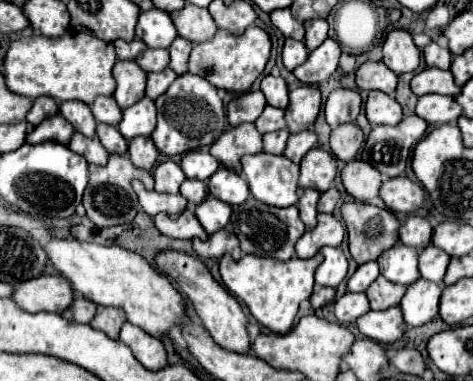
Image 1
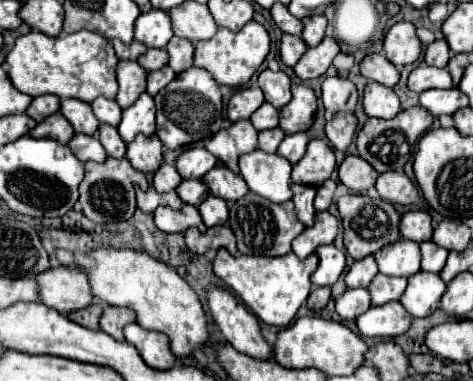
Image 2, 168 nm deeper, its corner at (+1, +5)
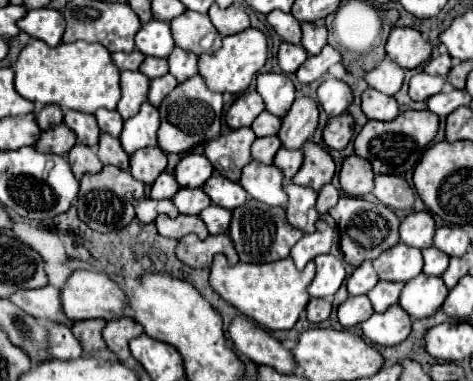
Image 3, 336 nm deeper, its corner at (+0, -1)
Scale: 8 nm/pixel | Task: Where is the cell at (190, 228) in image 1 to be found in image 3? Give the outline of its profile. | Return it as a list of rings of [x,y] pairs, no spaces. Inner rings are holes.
[[[161,214],[161,216],[155,220],[155,224],[157,224],[159,234],[165,236],[165,238],[175,238],[175,240],[179,240],[179,238],[191,234],[191,232],[197,234],[201,240],[209,236],[209,232],[207,232],[207,228],[205,228],[205,224],[203,224],[203,220],[201,220],[199,216],[179,214],[177,218],[169,218],[167,214]]]

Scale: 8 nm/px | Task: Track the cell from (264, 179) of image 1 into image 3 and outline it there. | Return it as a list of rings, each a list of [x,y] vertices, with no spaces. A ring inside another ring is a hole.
[[[251,160],[241,174],[239,184],[259,202],[269,206],[287,206],[287,194],[283,192],[283,172],[273,164],[261,164]]]

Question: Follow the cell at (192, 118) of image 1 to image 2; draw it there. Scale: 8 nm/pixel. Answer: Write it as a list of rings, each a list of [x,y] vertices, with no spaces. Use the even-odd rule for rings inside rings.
[[[188,68],[180,72],[156,96],[156,136],[168,150],[182,148],[210,138],[222,128],[222,94],[216,80],[202,68]]]

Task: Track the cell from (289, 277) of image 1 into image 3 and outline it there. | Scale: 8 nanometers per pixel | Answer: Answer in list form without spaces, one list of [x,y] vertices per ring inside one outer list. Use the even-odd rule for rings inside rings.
[[[223,254],[215,256],[211,264],[209,284],[211,288],[235,306],[241,314],[255,320],[267,330],[291,330],[309,302],[307,286],[315,278],[315,264],[309,262],[303,270],[297,270],[291,258],[283,258],[269,264],[235,264],[229,266]]]

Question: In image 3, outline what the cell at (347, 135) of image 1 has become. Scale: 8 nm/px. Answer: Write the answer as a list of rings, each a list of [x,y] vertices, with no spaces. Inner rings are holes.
[[[349,112],[329,118],[323,130],[323,142],[327,148],[343,150],[351,138],[353,138],[353,116]]]

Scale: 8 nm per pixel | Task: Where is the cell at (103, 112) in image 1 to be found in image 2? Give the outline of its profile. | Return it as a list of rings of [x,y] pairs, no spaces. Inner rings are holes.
[[[98,96],[98,98],[92,102],[92,110],[94,110],[94,114],[96,114],[96,118],[98,118],[100,122],[106,122],[106,124],[110,124],[110,126],[118,126],[118,124],[120,124],[122,108],[118,106],[116,100]]]

